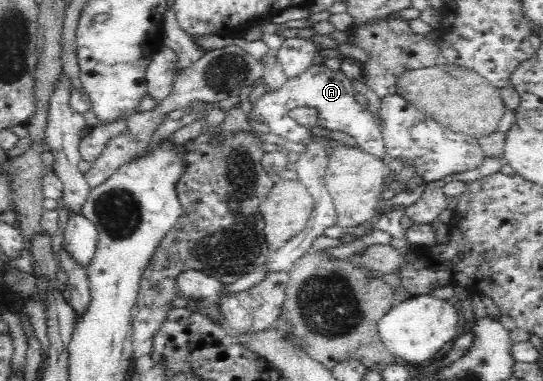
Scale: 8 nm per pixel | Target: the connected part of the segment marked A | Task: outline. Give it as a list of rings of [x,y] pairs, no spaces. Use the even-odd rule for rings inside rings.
[[[324,64],[308,68],[306,72],[294,78],[289,78],[280,90],[272,90],[260,96],[249,112],[250,120],[259,120],[268,124],[269,132],[282,136],[286,140],[307,144],[311,138],[310,127],[300,125],[290,117],[290,110],[294,108],[316,108],[318,111],[317,124],[328,130],[340,130],[350,134],[362,151],[380,160],[386,160],[385,142],[381,128],[374,119],[374,114],[366,105],[356,102],[351,78],[344,75],[340,69],[337,72],[330,70]]]

